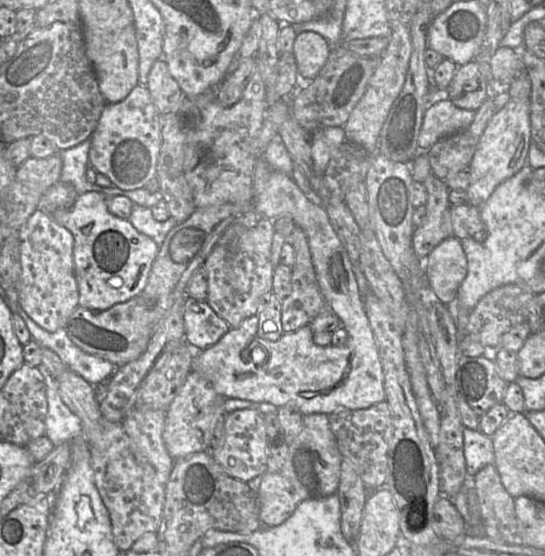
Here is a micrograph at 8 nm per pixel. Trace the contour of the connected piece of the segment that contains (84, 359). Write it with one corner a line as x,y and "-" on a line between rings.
19,306
17,313
24,320
32,340
55,352
68,369
93,385
105,382
116,369
111,361
89,354
72,342
64,328
48,332
36,324

